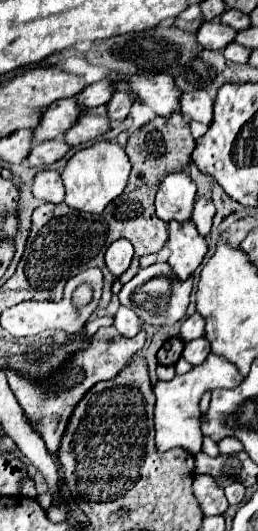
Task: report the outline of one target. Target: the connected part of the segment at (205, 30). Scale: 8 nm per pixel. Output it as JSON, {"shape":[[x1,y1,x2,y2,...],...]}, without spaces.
{"shape":[[216,20,212,22,202,22,198,32,196,32,196,40,202,48,206,50,224,50,236,36,236,30,226,26,226,24,220,24]]}

